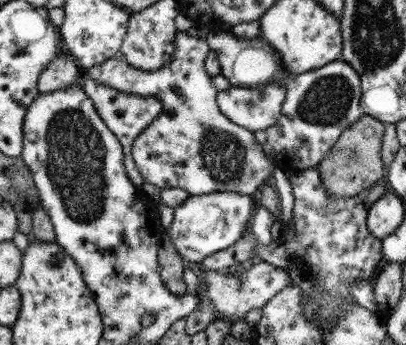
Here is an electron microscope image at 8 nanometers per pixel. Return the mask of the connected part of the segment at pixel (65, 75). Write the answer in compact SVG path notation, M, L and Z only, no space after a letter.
M61 50L61 54L43 68L39 81L40 92L57 91L71 86L78 74L75 58L67 50Z

